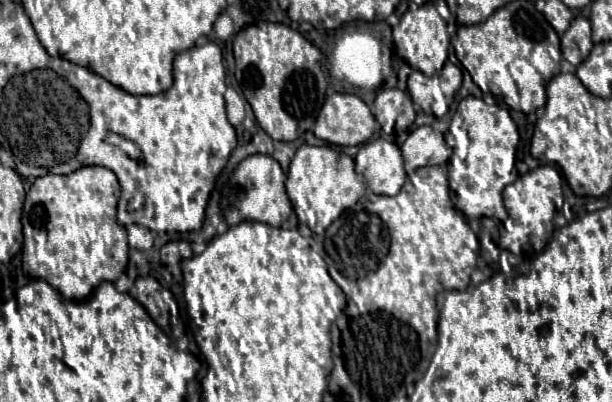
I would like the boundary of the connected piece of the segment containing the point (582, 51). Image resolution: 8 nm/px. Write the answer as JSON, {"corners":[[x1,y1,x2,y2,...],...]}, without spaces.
{"corners":[[575,18,569,30,561,36,561,52,563,58,573,66,579,66,591,52,591,22,587,18]]}

